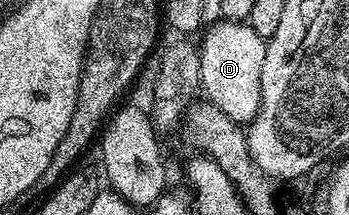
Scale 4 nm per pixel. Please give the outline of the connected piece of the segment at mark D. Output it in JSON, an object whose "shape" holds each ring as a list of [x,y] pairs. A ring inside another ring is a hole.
{"shape":[[[219,21],[207,28],[204,40],[198,43],[200,52],[200,86],[207,102],[213,103],[226,117],[241,125],[251,124],[260,108],[262,93],[262,61],[266,61],[267,42],[244,21]]]}

